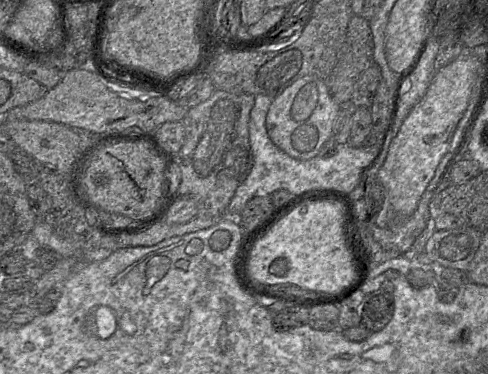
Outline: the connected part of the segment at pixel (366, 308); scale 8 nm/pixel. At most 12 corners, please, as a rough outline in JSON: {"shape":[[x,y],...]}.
{"shape":[[366,294],[361,303],[361,325],[378,332],[389,323],[393,294]]}

